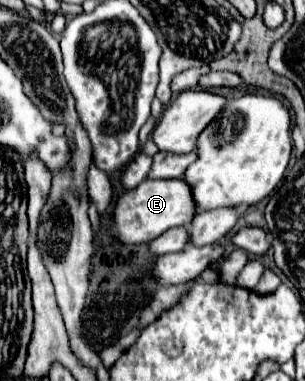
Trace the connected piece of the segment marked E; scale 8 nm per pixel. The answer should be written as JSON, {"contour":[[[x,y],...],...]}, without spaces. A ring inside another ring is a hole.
{"contour":[[[146,179],[118,199],[112,219],[112,235],[122,243],[150,243],[172,227],[188,227],[194,213],[196,205],[192,205],[192,189],[184,185],[184,179]]]}

